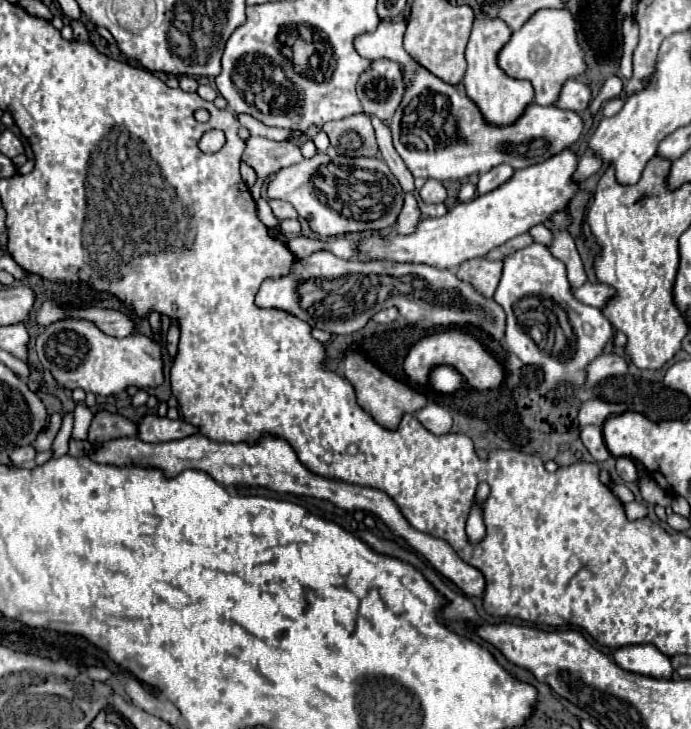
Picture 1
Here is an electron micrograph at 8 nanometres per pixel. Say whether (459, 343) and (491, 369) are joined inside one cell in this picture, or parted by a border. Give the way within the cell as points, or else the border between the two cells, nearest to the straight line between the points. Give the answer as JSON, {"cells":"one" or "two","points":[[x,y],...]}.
{"cells":"one","points":[[476,349]]}

